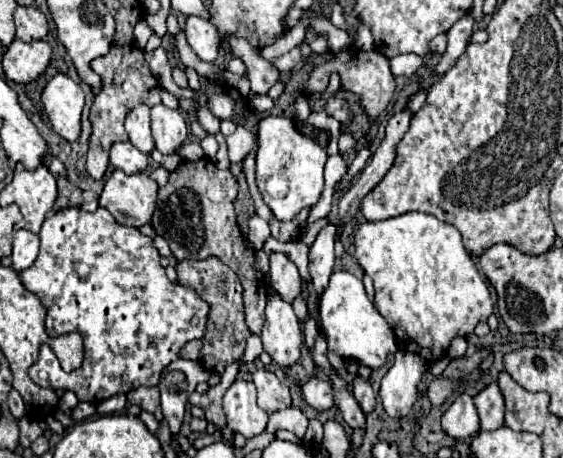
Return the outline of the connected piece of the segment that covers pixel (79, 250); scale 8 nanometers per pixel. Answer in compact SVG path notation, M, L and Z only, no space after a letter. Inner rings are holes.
M69 206L53 212L45 218L39 238L39 256L31 268L19 274L21 282L45 306L47 334L57 338L79 332L85 346L85 360L81 368L63 372L55 352L43 344L39 360L29 368L31 380L41 388L71 390L79 402L99 404L119 392L127 394L139 386L157 384L161 372L179 358L179 350L187 342L203 338L209 314L207 302L203 302L193 290L171 282L165 274L165 268L161 266L161 256L153 246L153 238L141 234L137 228L119 226L109 210L97 208L95 212L85 212L81 208Z

